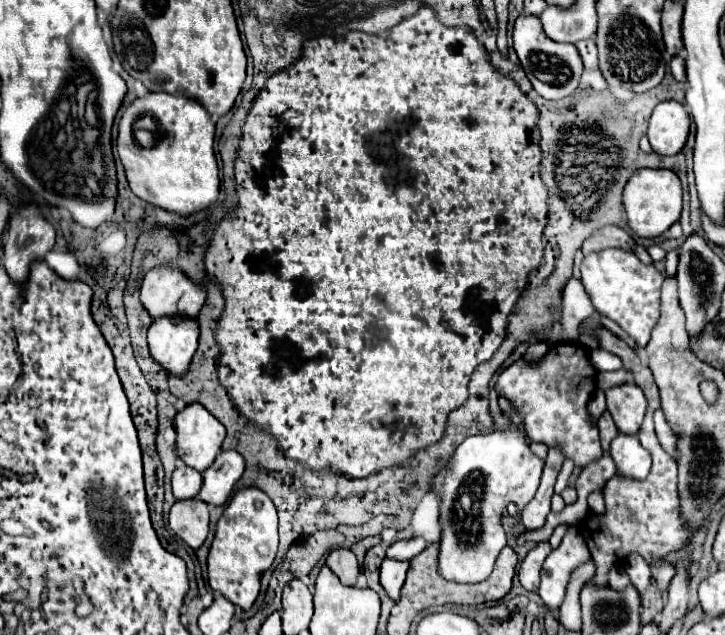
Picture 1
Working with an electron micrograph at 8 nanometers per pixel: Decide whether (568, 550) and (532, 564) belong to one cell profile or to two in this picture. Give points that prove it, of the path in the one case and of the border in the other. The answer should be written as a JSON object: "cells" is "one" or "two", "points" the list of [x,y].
{"cells":"two","points":[[538,592],[539,587],[541,585],[541,569],[543,569],[543,563],[545,562],[545,559],[549,556],[549,553],[551,553],[552,548]]}

